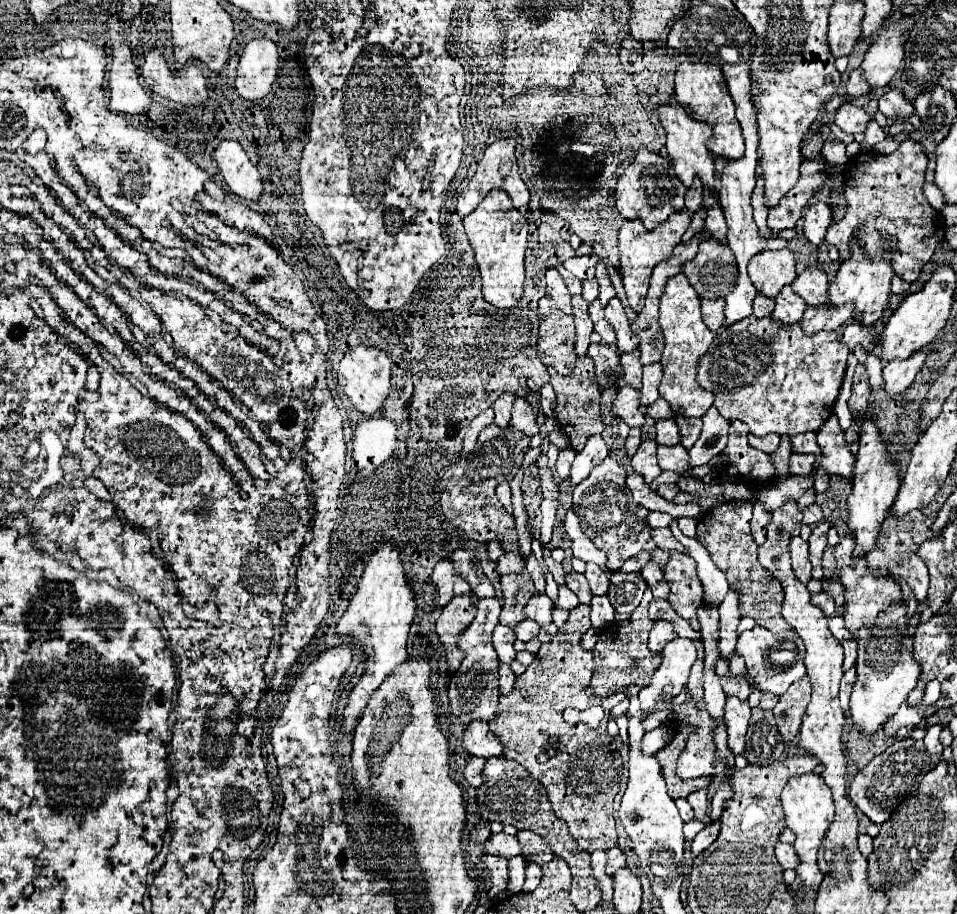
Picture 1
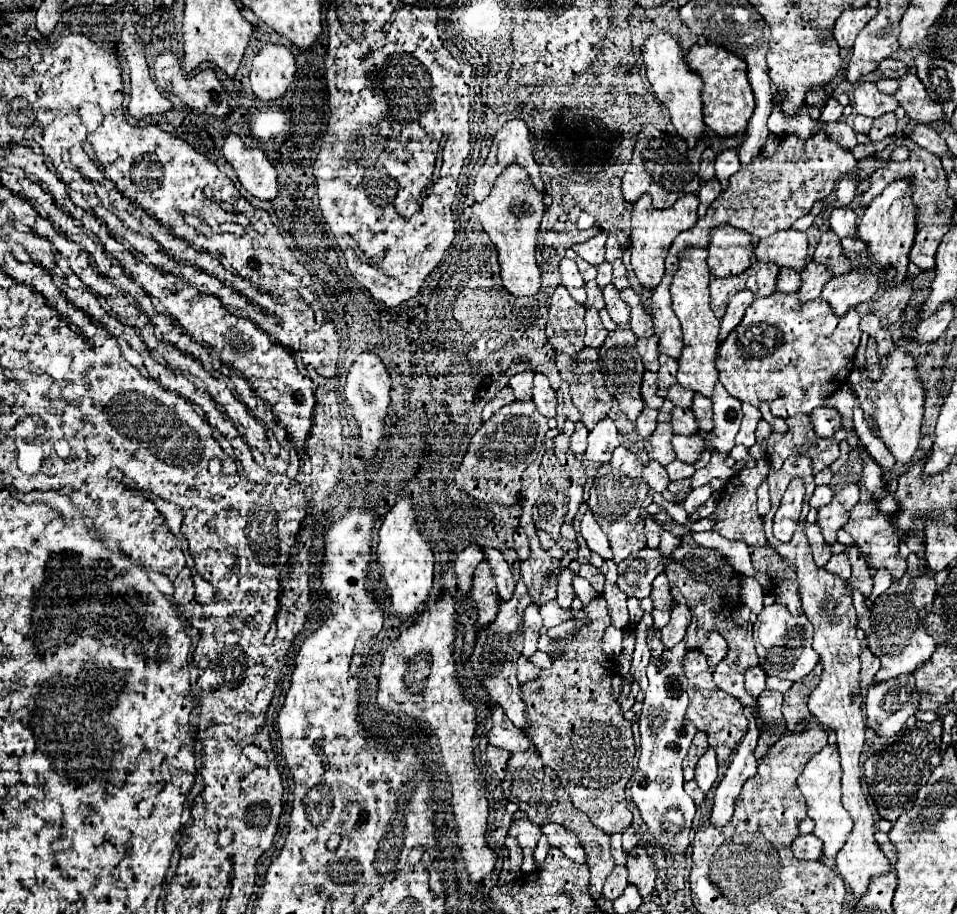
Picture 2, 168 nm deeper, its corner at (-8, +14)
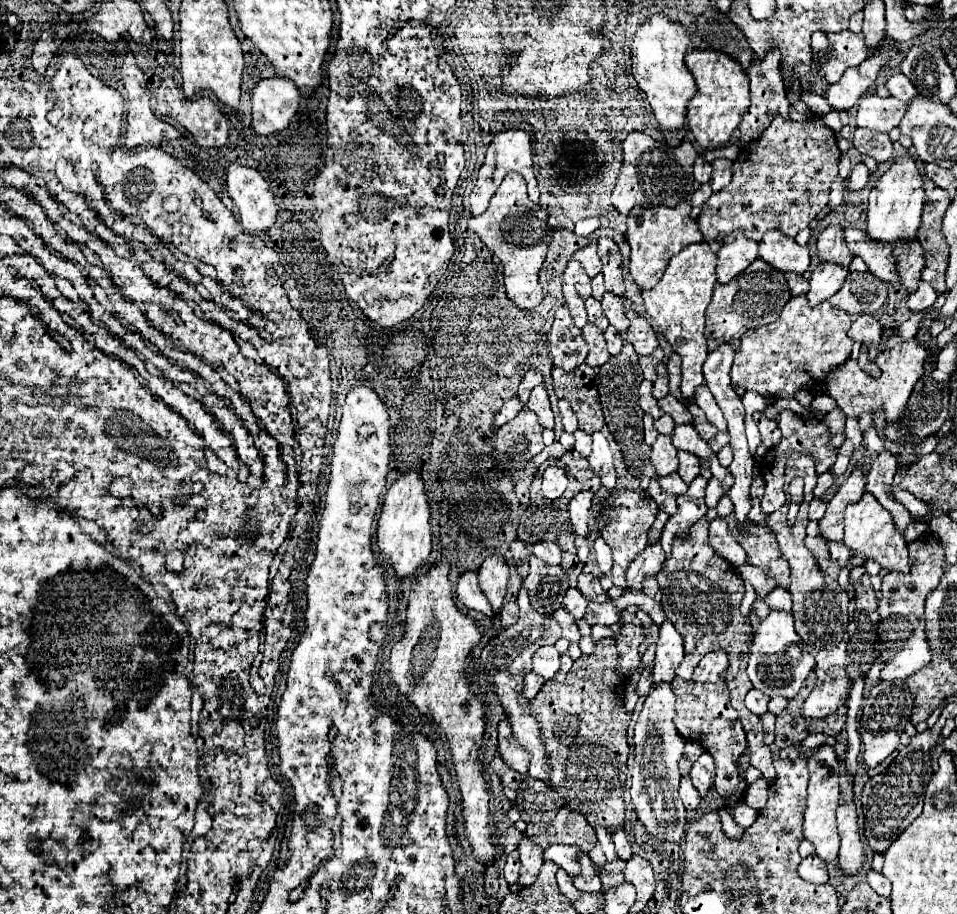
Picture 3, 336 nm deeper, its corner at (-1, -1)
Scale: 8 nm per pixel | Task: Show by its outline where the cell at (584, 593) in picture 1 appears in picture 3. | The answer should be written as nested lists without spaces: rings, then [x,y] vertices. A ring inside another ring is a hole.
[[[581,574],[579,576],[579,584],[577,584],[579,592],[587,598],[587,600],[593,600],[593,602],[605,602],[607,600],[607,592],[601,588],[599,580],[589,576],[589,574]]]

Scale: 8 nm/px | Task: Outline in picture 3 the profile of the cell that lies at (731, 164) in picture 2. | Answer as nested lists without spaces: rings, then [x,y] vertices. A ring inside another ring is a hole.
[[[713,160],[713,176],[711,176],[711,188],[717,192],[725,188],[725,184],[731,182],[731,160]]]

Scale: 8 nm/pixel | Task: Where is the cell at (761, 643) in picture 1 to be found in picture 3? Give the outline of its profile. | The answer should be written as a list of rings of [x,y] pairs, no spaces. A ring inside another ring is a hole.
[[[773,610],[773,612],[769,612],[769,616],[765,620],[761,620],[757,632],[753,634],[749,654],[751,654],[749,666],[747,666],[749,680],[753,682],[753,688],[761,690],[763,694],[767,694],[771,698],[783,696],[783,698],[791,700],[793,696],[797,696],[803,680],[815,666],[815,658],[807,652],[805,642],[795,632],[793,616],[789,612],[781,612],[781,610]]]

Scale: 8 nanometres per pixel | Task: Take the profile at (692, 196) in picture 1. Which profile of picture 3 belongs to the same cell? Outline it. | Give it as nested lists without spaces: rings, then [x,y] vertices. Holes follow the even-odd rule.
[[[703,156],[695,160],[695,180],[699,184],[707,184],[711,180],[711,164]]]

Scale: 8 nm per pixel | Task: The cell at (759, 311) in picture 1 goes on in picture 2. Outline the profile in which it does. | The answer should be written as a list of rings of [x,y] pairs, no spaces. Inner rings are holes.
[[[782,267],[778,273],[778,291],[790,293],[790,291],[798,291],[798,287],[800,287],[800,273],[796,273],[790,267]]]

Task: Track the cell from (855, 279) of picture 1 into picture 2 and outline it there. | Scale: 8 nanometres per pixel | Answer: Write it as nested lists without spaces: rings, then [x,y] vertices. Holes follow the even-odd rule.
[[[900,179],[890,183],[878,197],[872,199],[868,205],[860,227],[858,227],[858,237],[868,245],[870,259],[878,267],[894,267],[896,277],[894,281],[900,283],[908,275],[908,253],[912,249],[916,235],[916,203],[912,201],[912,181],[910,179]]]

